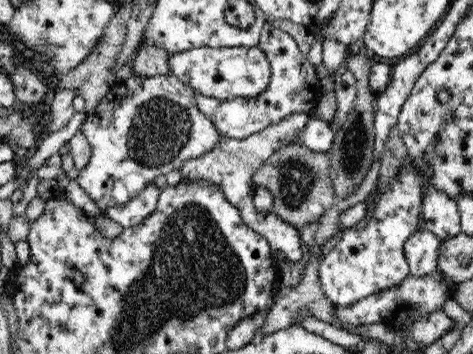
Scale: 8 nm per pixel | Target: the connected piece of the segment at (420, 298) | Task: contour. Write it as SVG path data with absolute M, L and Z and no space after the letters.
M431 273L426 276L412 276L404 278L400 284L396 284L390 289L386 289L359 300L356 304L345 307L335 307L336 316L341 320L341 324L376 324L382 323L390 333L402 332L404 337L409 338L409 328L411 324L430 313L442 311L448 299L455 296L455 288L448 286L441 278L440 274Z

